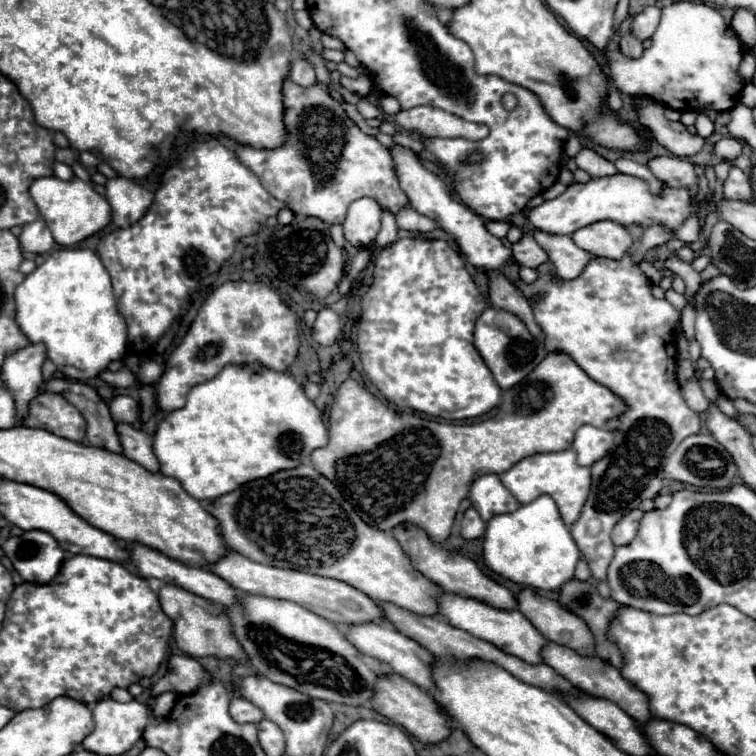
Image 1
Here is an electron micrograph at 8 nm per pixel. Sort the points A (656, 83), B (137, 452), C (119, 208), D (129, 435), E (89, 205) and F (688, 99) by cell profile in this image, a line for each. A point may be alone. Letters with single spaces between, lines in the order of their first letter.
A F
B D
C
E

